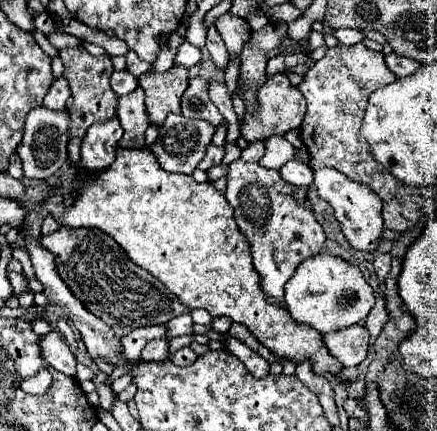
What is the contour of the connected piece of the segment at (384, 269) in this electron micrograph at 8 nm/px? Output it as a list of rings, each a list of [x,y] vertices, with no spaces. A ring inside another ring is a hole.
[[[382,252],[382,254],[378,254],[374,258],[374,270],[376,270],[376,274],[378,274],[380,280],[386,278],[386,274],[390,270],[390,254],[388,252]]]

